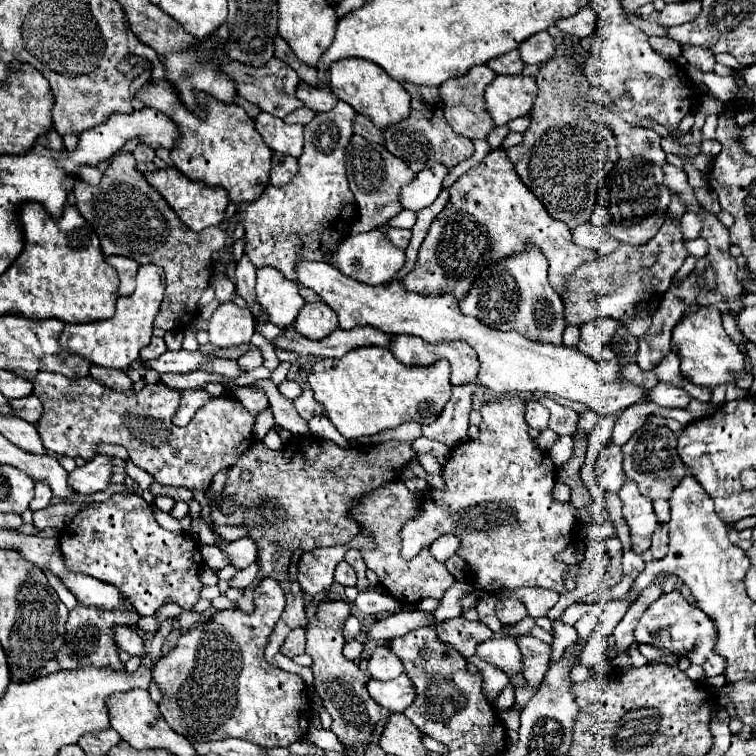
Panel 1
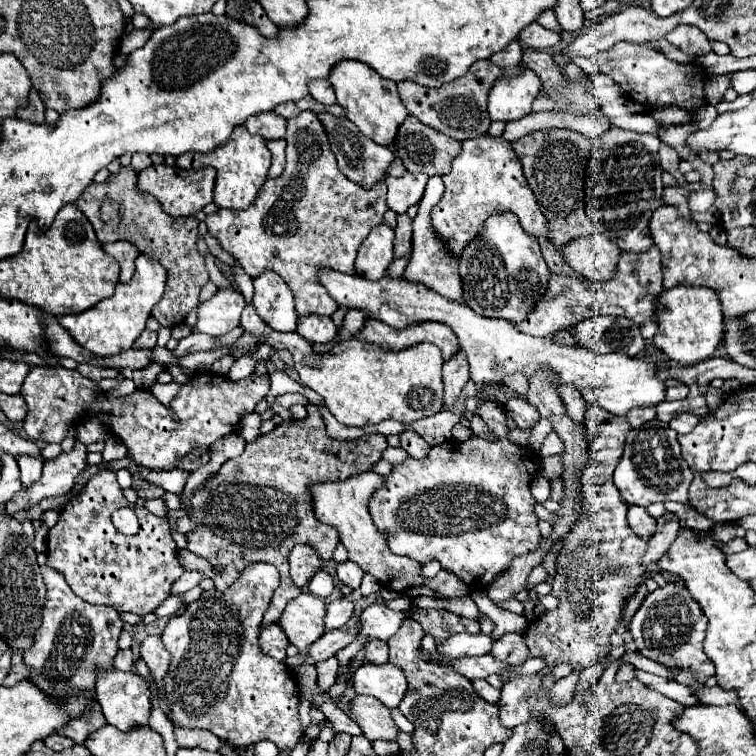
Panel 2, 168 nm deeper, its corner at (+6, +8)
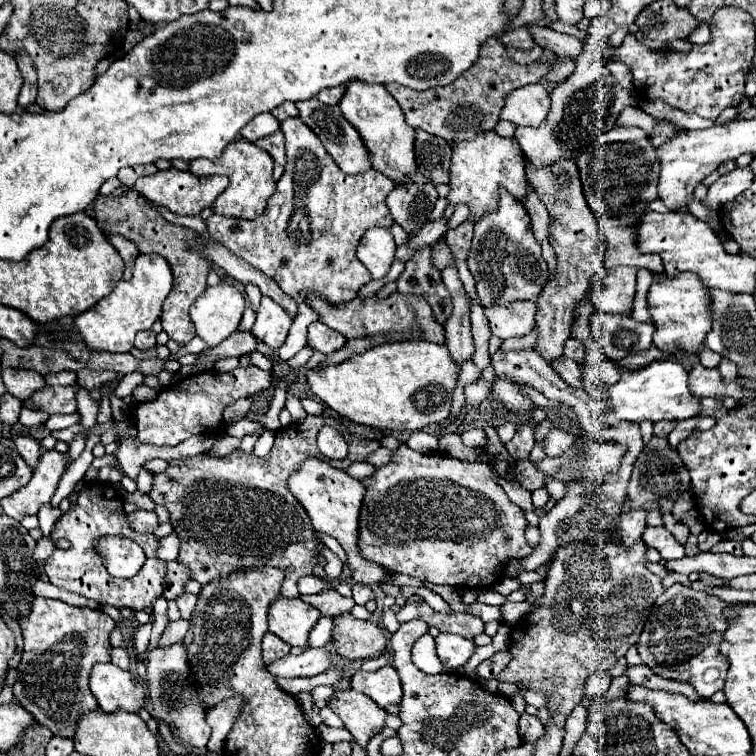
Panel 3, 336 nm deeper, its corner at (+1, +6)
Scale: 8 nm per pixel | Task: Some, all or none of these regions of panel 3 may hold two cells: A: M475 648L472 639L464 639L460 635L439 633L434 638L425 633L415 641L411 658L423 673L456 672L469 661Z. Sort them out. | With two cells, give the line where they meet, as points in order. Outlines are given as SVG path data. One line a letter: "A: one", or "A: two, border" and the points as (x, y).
A: two, border (434, 638), (436, 657), (445, 670)

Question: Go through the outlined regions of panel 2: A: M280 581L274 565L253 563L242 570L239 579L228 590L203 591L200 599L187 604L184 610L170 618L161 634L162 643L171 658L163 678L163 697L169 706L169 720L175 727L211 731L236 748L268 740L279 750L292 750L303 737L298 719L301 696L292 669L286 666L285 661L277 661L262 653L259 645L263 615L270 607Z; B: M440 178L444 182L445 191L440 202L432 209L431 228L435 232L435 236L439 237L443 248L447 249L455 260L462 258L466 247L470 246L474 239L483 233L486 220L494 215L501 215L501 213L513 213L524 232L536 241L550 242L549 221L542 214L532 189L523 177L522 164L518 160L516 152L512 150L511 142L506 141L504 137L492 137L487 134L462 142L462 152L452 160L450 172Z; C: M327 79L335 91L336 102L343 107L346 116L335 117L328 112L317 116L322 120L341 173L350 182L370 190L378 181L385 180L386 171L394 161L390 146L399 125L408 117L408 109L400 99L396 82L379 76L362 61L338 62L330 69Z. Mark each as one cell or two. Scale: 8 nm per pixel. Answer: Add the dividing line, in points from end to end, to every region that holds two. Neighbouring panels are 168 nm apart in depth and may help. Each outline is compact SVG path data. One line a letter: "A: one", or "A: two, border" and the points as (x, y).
A: one
B: one
C: two, border (344, 116), (376, 143), (389, 147)

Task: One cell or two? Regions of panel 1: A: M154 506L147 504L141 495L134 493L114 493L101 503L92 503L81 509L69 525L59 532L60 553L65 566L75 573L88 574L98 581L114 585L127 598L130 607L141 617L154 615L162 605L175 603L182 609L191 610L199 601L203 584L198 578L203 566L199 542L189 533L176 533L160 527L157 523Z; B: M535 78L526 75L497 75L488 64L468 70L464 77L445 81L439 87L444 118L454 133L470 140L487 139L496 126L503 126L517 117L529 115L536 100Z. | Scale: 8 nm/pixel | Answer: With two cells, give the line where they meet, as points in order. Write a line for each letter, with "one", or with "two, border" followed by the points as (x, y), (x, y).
A: one
B: two, border (497, 75), (485, 87), (483, 95), (488, 114), (496, 125)

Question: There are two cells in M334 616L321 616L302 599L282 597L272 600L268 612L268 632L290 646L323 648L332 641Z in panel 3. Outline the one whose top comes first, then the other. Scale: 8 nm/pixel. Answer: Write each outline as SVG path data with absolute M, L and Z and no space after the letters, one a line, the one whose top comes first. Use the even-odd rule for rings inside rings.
M279 594L269 607L268 632L290 646L307 648L307 636L321 617L318 609L307 605L302 599Z
M322 616L307 636L307 648L323 648L332 641L334 616Z

